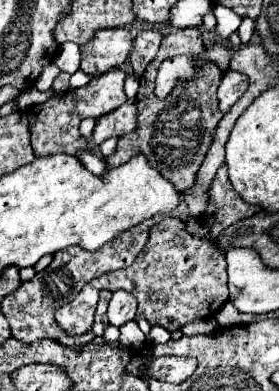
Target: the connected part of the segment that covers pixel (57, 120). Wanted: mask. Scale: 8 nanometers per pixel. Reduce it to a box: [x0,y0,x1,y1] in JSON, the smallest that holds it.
[28,69,126,157]

